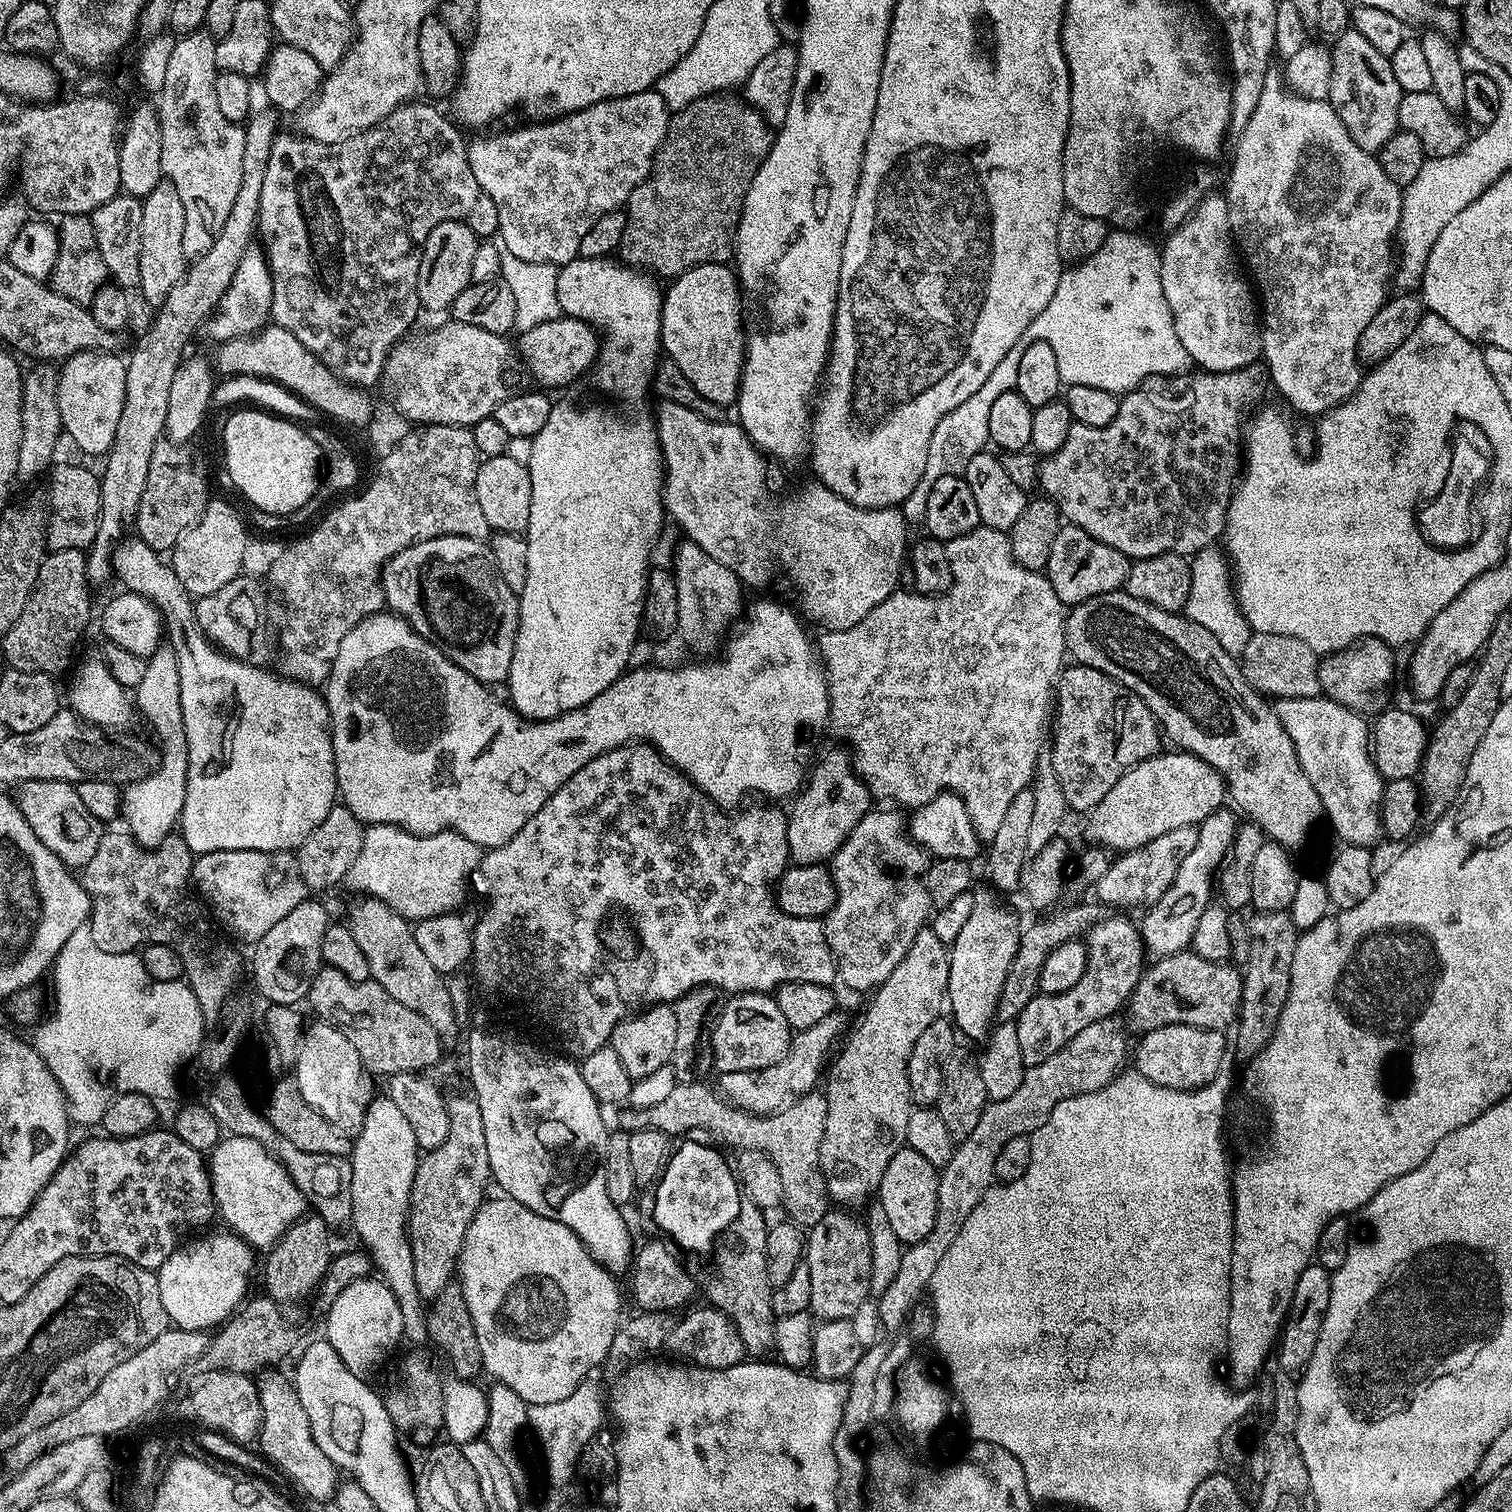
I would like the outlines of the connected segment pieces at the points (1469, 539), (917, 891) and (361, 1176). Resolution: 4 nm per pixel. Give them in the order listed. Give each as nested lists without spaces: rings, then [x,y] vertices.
[[[1457,420],[1450,437],[1452,461],[1443,484],[1439,485],[1436,497],[1418,512],[1420,531],[1425,540],[1436,550],[1446,554],[1461,555],[1467,551],[1472,542],[1476,542],[1478,528],[1488,522],[1486,514],[1486,498],[1495,495],[1498,485],[1494,483],[1494,472],[1500,472],[1498,457],[1490,448],[1490,438],[1474,424]]]
[[[892,806],[873,807],[857,822],[846,842],[842,842],[830,861],[836,883],[836,904],[823,917],[822,923],[826,942],[836,959],[839,983],[844,983],[852,992],[868,994],[884,984],[886,978],[890,978],[894,966],[906,958],[914,938],[929,923],[933,911],[930,894],[924,885],[930,856],[908,835],[906,816],[903,814],[903,811]]]
[[[386,1094],[375,1095],[367,1108],[366,1118],[353,1139],[350,1159],[352,1161],[351,1174],[351,1216],[352,1230],[360,1236],[365,1251],[368,1252],[375,1269],[383,1278],[385,1284],[395,1294],[399,1310],[402,1311],[403,1341],[412,1346],[428,1344],[430,1337],[427,1333],[427,1315],[424,1316],[422,1307],[424,1301],[417,1290],[414,1280],[413,1254],[410,1253],[407,1236],[407,1217],[411,1204],[414,1174],[419,1164],[420,1149],[410,1122],[407,1121],[402,1110]]]

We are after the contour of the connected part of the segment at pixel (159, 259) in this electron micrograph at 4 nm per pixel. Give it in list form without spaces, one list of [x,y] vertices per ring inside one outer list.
[[[162,179],[148,196],[143,197],[144,208],[140,213],[140,249],[138,250],[138,274],[140,275],[139,295],[144,295],[144,300],[153,306],[163,304],[165,298],[178,286],[186,271],[186,257],[182,250],[182,226],[186,226],[186,214],[182,214],[182,201],[178,199],[178,190],[174,190],[174,182]]]

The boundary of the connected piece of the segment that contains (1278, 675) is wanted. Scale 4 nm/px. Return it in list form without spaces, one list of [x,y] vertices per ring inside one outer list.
[[[1258,632],[1244,651],[1242,675],[1248,685],[1272,698],[1314,698],[1322,692],[1317,665],[1318,654],[1298,638]]]

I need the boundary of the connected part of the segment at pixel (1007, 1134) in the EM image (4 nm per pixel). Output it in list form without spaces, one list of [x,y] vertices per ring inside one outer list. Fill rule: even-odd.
[[[1108,1016],[1086,1026],[1086,1030],[1074,1034],[1074,1038],[1070,1038],[1070,1042],[1066,1042],[1058,1054],[1050,1054],[1046,1062],[1031,1065],[1025,1071],[1022,1086],[1018,1086],[1010,1098],[993,1100],[982,1110],[982,1118],[978,1118],[970,1138],[959,1141],[950,1162],[939,1169],[938,1210],[934,1214],[934,1226],[930,1234],[926,1234],[922,1242],[905,1247],[894,1278],[879,1293],[876,1312],[886,1331],[896,1334],[905,1327],[913,1305],[921,1299],[923,1290],[925,1293],[931,1285],[934,1270],[938,1270],[938,1262],[942,1262],[942,1254],[946,1254],[954,1238],[958,1238],[966,1218],[970,1218],[970,1210],[974,1210],[974,1206],[978,1206],[989,1188],[993,1187],[996,1180],[994,1162],[1002,1146],[1006,1146],[1010,1138],[1037,1132],[1046,1118],[1054,1114],[1054,1106],[1058,1106],[1058,1102],[1098,1090],[1120,1075],[1125,1067],[1124,1059],[1130,1056],[1130,1044],[1128,1048],[1128,1036],[1124,1028],[1125,1021],[1116,1016]]]

